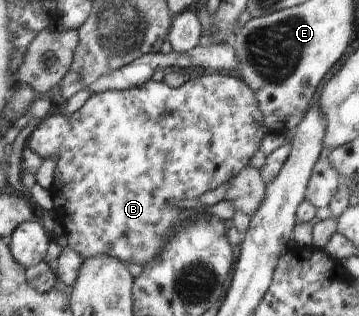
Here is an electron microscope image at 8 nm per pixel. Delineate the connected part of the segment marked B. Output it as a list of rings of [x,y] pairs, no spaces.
[[[201,72],[197,77],[189,79],[177,88],[170,88],[165,82],[155,82],[148,80],[140,87],[129,90],[92,93],[86,103],[70,117],[62,114],[47,115],[37,129],[29,136],[27,147],[42,159],[56,159],[57,168],[55,171],[55,181],[52,185],[51,193],[55,203],[54,216],[62,230],[67,235],[68,246],[72,248],[83,259],[106,254],[126,265],[130,263],[142,264],[149,262],[150,258],[157,258],[163,250],[165,233],[179,221],[178,214],[182,209],[177,205],[182,199],[200,198],[202,194],[217,188],[220,184],[229,182],[243,167],[249,165],[252,156],[259,151],[262,138],[267,133],[263,124],[263,115],[258,109],[254,92],[234,73],[221,72]]]

